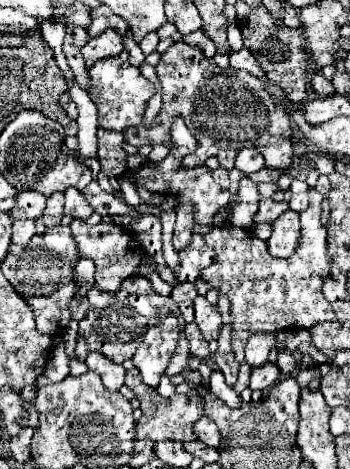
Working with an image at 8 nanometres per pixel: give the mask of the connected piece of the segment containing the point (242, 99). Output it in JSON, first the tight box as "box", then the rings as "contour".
{"box":[154,41,292,169],"contour":[[[176,41],[174,45],[170,45],[158,65],[156,65],[156,73],[160,77],[162,83],[162,109],[158,113],[158,117],[154,119],[154,123],[170,123],[174,115],[182,115],[186,125],[190,127],[190,131],[196,135],[198,139],[198,149],[182,159],[180,169],[192,169],[192,167],[200,167],[204,165],[204,161],[212,155],[216,155],[220,149],[258,149],[264,155],[266,167],[272,169],[288,169],[292,163],[292,141],[290,137],[286,137],[286,133],[290,133],[290,117],[284,113],[282,107],[278,107],[272,97],[264,91],[264,83],[240,69],[232,69],[232,67],[218,67],[212,59],[204,57],[202,51],[186,45],[184,41]]]}

